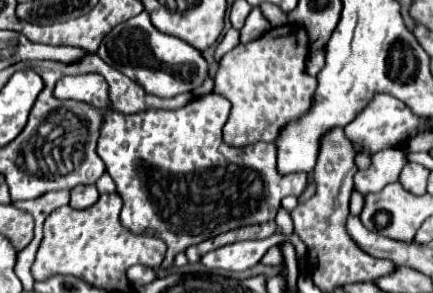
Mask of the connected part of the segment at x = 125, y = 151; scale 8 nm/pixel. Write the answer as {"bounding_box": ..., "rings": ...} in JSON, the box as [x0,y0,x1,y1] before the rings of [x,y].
{"bounding_box":[53,74,307,268],"rings":[[[99,74],[63,76],[53,90],[57,100],[75,100],[95,106],[103,112],[103,124],[97,140],[97,154],[105,162],[105,172],[113,178],[117,194],[123,200],[121,222],[135,234],[151,234],[167,244],[167,256],[161,268],[169,268],[177,252],[185,252],[187,246],[199,244],[207,238],[223,234],[233,228],[275,220],[281,200],[289,194],[301,196],[307,184],[305,172],[281,176],[275,166],[275,146],[269,142],[257,142],[243,148],[235,148],[223,142],[221,128],[227,122],[231,104],[219,94],[207,94],[193,98],[177,110],[151,108],[137,114],[121,114],[111,110],[108,84]]]}

